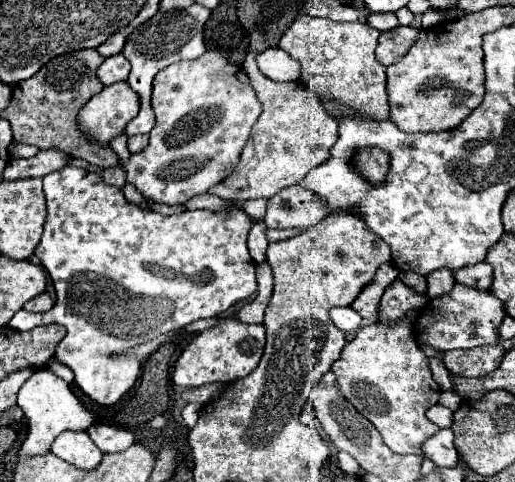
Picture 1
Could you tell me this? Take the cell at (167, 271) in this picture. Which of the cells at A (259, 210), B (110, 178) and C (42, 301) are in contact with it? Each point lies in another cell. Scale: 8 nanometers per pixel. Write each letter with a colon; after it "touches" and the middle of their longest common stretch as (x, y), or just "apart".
A: touches (246, 213)
B: touches (108, 184)
C: touches (39, 312)

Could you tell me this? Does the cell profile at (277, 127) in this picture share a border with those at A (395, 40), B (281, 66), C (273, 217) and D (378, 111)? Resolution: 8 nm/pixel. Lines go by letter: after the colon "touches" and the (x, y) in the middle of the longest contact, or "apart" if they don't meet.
A: apart
B: touches (268, 76)
C: touches (282, 189)
D: touches (311, 89)

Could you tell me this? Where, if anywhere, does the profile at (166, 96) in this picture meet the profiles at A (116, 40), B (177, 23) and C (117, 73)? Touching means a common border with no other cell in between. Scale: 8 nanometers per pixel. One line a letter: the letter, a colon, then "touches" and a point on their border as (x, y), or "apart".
A: apart
B: touches (152, 88)
C: apart

